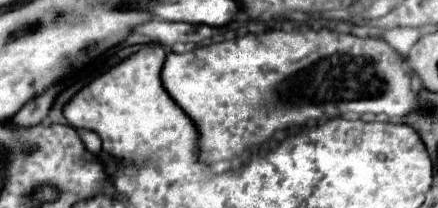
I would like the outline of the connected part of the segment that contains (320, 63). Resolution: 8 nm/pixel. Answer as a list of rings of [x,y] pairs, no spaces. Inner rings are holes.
[[[272,29],[264,35],[248,33],[232,41],[196,47],[188,53],[168,53],[162,67],[162,85],[174,103],[192,119],[198,131],[200,161],[212,165],[218,161],[232,161],[246,149],[270,141],[276,131],[302,127],[310,119],[332,119],[346,113],[386,113],[388,117],[404,117],[418,103],[408,73],[406,59],[378,37],[356,37],[330,29],[310,29],[304,33]]]

